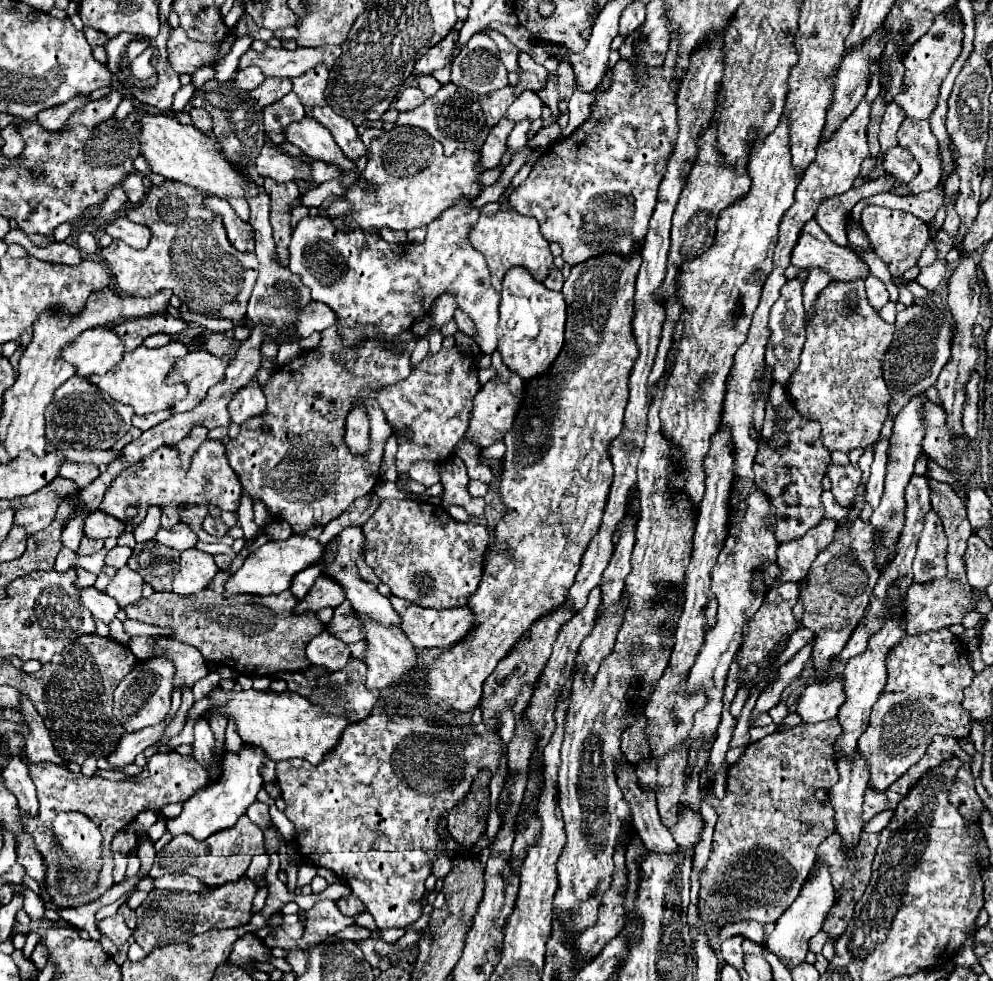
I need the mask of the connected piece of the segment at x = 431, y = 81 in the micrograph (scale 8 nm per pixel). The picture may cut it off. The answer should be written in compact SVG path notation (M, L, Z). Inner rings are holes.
M420 76L418 78L418 88L426 94L426 96L434 96L440 88L440 82L434 76Z

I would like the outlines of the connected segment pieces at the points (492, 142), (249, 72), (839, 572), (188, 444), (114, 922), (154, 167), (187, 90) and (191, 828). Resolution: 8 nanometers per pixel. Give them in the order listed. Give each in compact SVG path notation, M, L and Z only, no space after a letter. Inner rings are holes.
M500 120L488 134L488 140L486 144L482 146L480 150L480 160L478 160L478 168L482 170L490 170L490 168L496 168L498 166L498 160L506 148L506 140L508 140L508 134L512 132L514 124L508 122L508 120Z
M250 66L250 68L238 70L234 74L234 82L238 84L240 90L254 90L254 88L258 88L264 82L264 74L258 68Z
M860 516L852 522L846 522L836 528L834 542L818 554L810 566L808 576L802 580L800 602L804 608L802 626L816 632L812 644L812 662L818 674L832 670L832 660L846 646L850 634L860 622L870 594L878 582L880 570L876 568L874 556L874 526L864 522Z
M192 428L192 432L182 442L176 444L176 452L180 452L180 464L182 464L182 468L186 468L190 464L194 452L206 440L206 434L208 434L206 428Z
M114 914L110 918L104 918L100 924L98 924L100 932L104 936L108 936L116 946L122 946L130 936L132 936L132 930L126 926L124 918L120 914Z
M144 114L140 120L140 154L146 158L146 164L154 174L160 174L168 180L176 180L182 184L190 184L200 188L206 194L218 198L248 198L256 196L256 186L238 172L216 148L216 140L208 134L202 134L192 124L184 126L170 114Z
M190 82L190 84L186 84L186 86L182 86L180 90L178 90L178 94L176 94L176 98L174 98L174 106L172 106L172 112L176 112L176 110L182 110L188 102L190 102L190 98L192 98L192 94L194 94L194 84Z
M242 746L242 752L236 756L232 752L226 752L222 762L222 776L202 788L198 794L194 794L190 800L184 802L184 810L178 818L170 818L166 822L166 830L176 838L178 834L190 834L194 840L206 840L210 834L226 830L238 822L242 814L246 814L248 806L256 802L256 794L262 788L262 776L260 776L260 764L268 758L262 756L260 748Z

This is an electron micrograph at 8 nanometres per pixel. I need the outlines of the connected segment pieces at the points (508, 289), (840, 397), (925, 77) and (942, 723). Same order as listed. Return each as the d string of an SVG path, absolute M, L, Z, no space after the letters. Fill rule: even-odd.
M510 268L510 272L506 272L502 280L498 352L512 372L524 380L544 374L564 346L564 322L566 304L562 292L548 290L542 282L536 282L526 268Z
M854 280L850 284L830 282L828 288L820 292L816 300L816 316L806 326L806 348L802 350L798 372L794 372L794 376L790 378L788 394L804 418L820 422L820 440L830 452L868 448L878 440L890 406L890 392L882 378L882 360L886 348L892 342L892 336L894 324L886 324L878 316L878 312L872 310L866 300L864 280Z
M952 4L946 12L942 12L934 18L932 28L928 30L928 34L924 34L918 40L918 44L912 46L910 54L904 58L906 88L892 102L896 102L906 112L906 118L912 118L912 120L930 118L930 114L936 106L938 88L940 88L942 80L946 78L948 70L952 68L952 64L956 62L956 58L960 56L960 52L962 52L962 36L964 36L962 30L964 30L964 20L962 20L960 12L956 10L956 6ZM948 12L954 12L954 16L950 18Z
M948 628L904 636L890 652L886 668L886 688L872 706L868 728L858 740L858 750L870 766L868 786L878 792L884 792L926 754L934 734L952 738L970 734L970 714L962 708L962 690L974 678L974 670L968 664L968 646Z

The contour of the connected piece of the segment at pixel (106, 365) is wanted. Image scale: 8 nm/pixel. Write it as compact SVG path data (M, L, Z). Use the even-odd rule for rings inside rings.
M92 328L62 350L62 358L78 368L78 376L104 376L124 356L124 344L112 328Z

